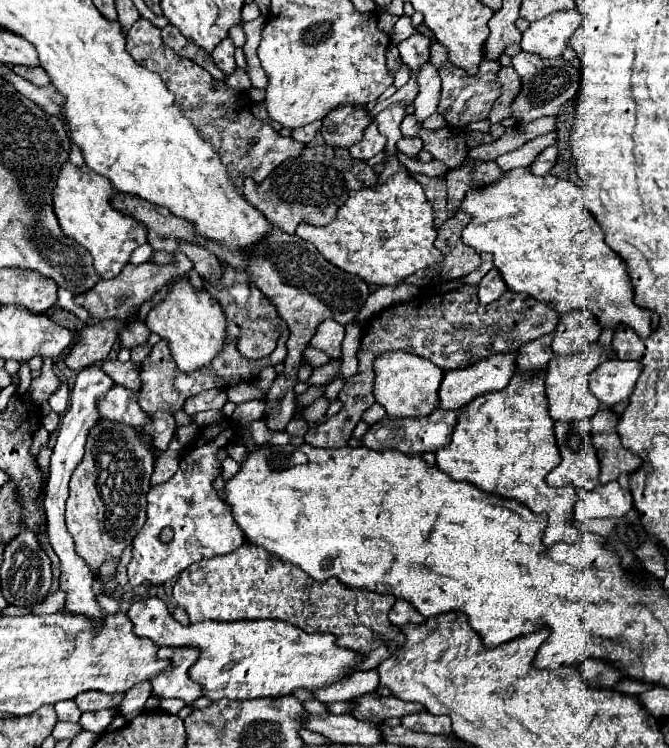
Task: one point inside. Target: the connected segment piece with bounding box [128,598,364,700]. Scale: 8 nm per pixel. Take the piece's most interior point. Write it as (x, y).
(245, 659)

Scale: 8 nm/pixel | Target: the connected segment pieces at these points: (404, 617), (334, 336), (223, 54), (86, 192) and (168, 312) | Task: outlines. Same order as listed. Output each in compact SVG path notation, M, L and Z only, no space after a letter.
M398 598L396 604L392 606L390 614L388 614L390 622L394 622L396 626L402 626L402 624L408 624L408 622L414 622L414 624L422 624L424 622L424 616L418 614L416 608L410 606L410 602Z
M324 320L318 328L318 332L314 334L314 338L310 340L312 348L318 348L322 352L326 352L330 358L340 358L340 344L344 338L344 326L340 326L338 322L332 320Z
M224 38L224 42L220 42L212 50L212 58L214 58L216 66L220 70L224 70L224 74L232 74L234 68L236 68L236 62L234 62L234 42L230 38Z
M72 162L62 166L52 192L54 212L62 232L92 254L96 272L106 280L120 274L120 270L126 266L126 256L130 256L140 242L146 242L148 234L148 226L140 226L136 218L128 218L128 214L120 214L120 210L112 206L112 194L116 194L116 190L108 178L88 170L88 166L74 166Z
M174 278L172 282L174 288L168 294L168 298L158 302L148 312L144 322L160 338L168 340L170 352L178 368L182 372L194 372L208 366L208 362L212 362L212 358L216 358L224 350L226 336L228 336L226 334L228 322L224 310L208 292L196 292L186 278Z

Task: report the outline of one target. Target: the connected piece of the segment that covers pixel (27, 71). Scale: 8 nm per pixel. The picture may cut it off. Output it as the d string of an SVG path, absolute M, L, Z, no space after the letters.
M12 66L12 70L14 70L18 76L30 80L30 82L36 84L36 86L46 86L46 84L50 82L50 78L44 74L44 70L42 70L40 66Z

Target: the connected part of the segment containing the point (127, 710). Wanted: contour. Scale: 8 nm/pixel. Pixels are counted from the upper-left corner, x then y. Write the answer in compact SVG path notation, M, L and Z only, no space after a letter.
M142 682L142 684L138 684L138 686L132 686L132 688L124 694L120 712L122 712L128 720L132 720L132 718L138 716L140 712L144 712L144 704L146 704L146 700L150 698L150 694L152 694L152 686L146 684L146 682Z

